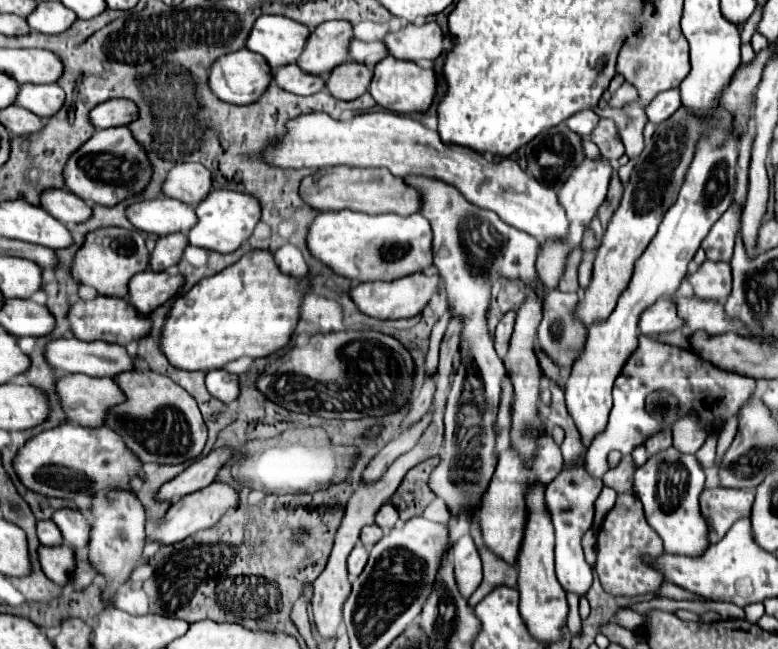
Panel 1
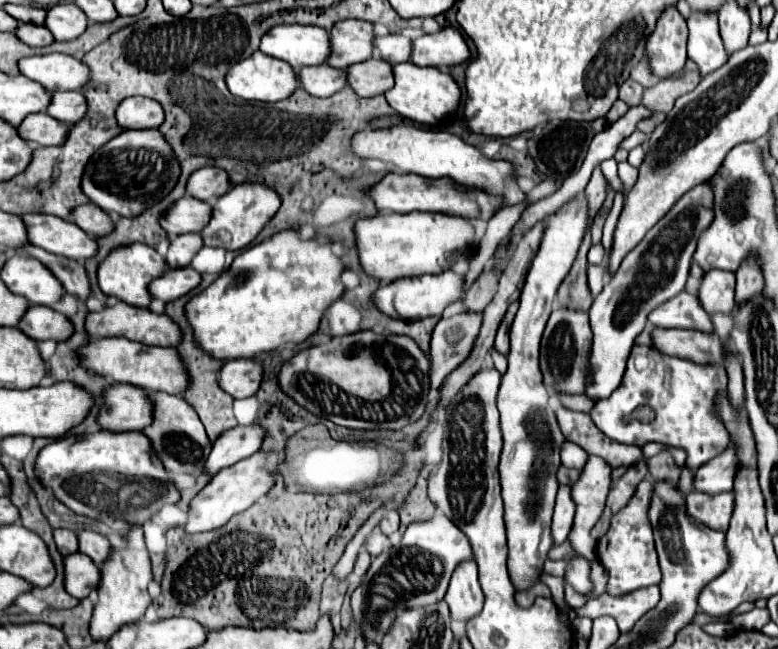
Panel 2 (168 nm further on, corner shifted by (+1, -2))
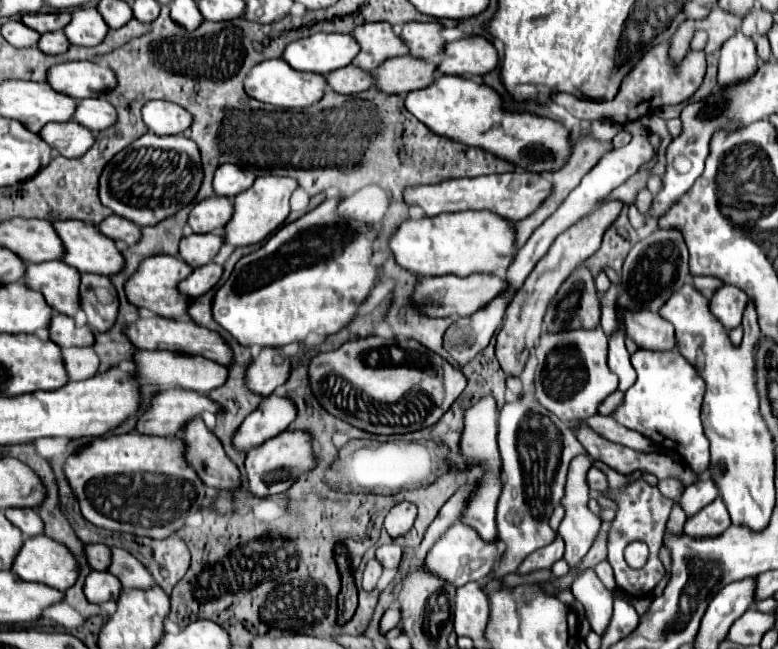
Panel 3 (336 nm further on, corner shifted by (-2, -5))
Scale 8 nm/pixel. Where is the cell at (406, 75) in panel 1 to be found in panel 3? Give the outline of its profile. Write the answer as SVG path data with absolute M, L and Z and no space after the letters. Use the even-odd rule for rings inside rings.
M440 76L428 88L412 90L406 96L406 108L432 132L466 146L484 148L530 174L556 172L566 166L572 154L570 130L562 122L532 112L506 110L494 88L472 78Z

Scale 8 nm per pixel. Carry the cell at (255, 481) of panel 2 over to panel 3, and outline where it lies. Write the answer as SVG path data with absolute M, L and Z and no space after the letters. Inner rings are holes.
M284 430L278 436L262 442L260 446L256 446L248 452L248 456L246 456L248 486L258 496L280 494L280 492L286 492L298 480L298 476L314 470L316 464L318 464L318 460L314 454L312 436L304 430Z

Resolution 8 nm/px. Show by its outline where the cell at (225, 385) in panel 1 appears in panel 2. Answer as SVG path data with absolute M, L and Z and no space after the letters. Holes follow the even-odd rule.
M233 359L221 367L217 383L233 399L245 399L259 389L261 373L261 365L253 359Z

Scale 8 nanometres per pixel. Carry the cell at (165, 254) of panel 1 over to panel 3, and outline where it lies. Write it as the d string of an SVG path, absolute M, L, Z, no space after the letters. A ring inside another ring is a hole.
M212 232L190 234L180 242L180 256L184 258L186 264L190 264L192 268L198 268L212 262L218 250L222 248L222 244L224 244L222 234L212 234Z

